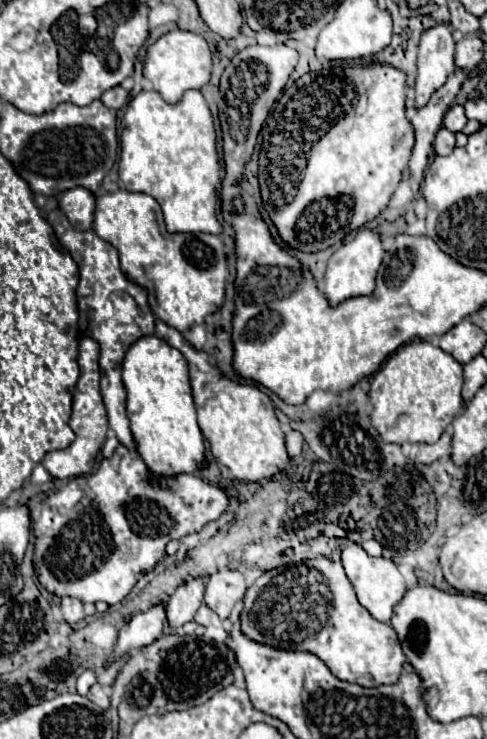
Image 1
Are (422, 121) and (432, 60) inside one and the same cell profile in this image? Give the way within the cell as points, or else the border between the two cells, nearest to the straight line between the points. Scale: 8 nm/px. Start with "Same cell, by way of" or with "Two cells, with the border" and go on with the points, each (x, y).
Two cells, with the border (415, 108), (424, 107), (433, 96), (433, 93), (445, 84), (447, 77), (451, 76), (451, 73), (454, 73), (456, 68)

